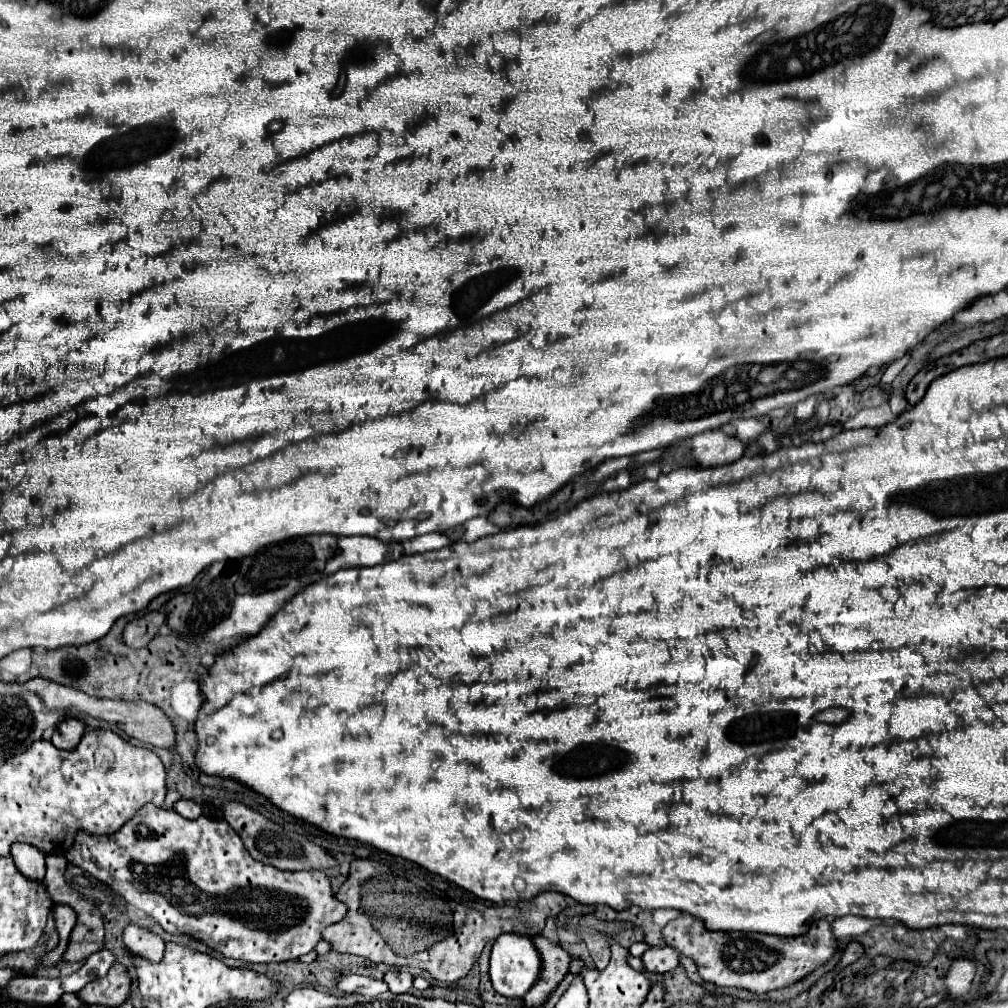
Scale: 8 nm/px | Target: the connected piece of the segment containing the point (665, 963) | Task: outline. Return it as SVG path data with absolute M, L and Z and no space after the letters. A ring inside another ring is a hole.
M668 945L650 947L642 955L642 961L644 961L648 971L662 975L662 973L668 973L668 971L674 971L680 965L680 953L674 947L668 947Z

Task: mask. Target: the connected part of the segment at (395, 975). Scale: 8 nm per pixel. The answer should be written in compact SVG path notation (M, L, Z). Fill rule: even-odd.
M390 971L384 975L384 981L392 993L408 993L412 989L414 977L408 971Z

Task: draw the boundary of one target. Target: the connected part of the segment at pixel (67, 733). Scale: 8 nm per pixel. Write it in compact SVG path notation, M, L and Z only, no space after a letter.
M66 719L58 725L58 733L52 737L52 743L54 747L58 749L74 749L78 745L78 741L82 739L84 735L84 723L80 719Z

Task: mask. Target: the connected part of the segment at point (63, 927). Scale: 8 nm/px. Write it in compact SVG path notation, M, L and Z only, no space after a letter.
M56 905L54 907L54 921L56 921L56 929L60 933L60 941L68 943L70 931L76 925L76 913L74 913L74 909L68 907L68 905Z

